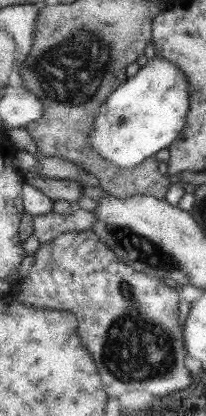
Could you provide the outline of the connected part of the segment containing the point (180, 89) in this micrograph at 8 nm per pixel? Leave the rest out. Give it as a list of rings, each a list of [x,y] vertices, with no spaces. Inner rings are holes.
[[[155,56],[105,100],[90,131],[90,148],[118,168],[142,166],[154,156],[162,156],[167,146],[180,136],[186,110],[188,94],[184,76],[169,59]]]

